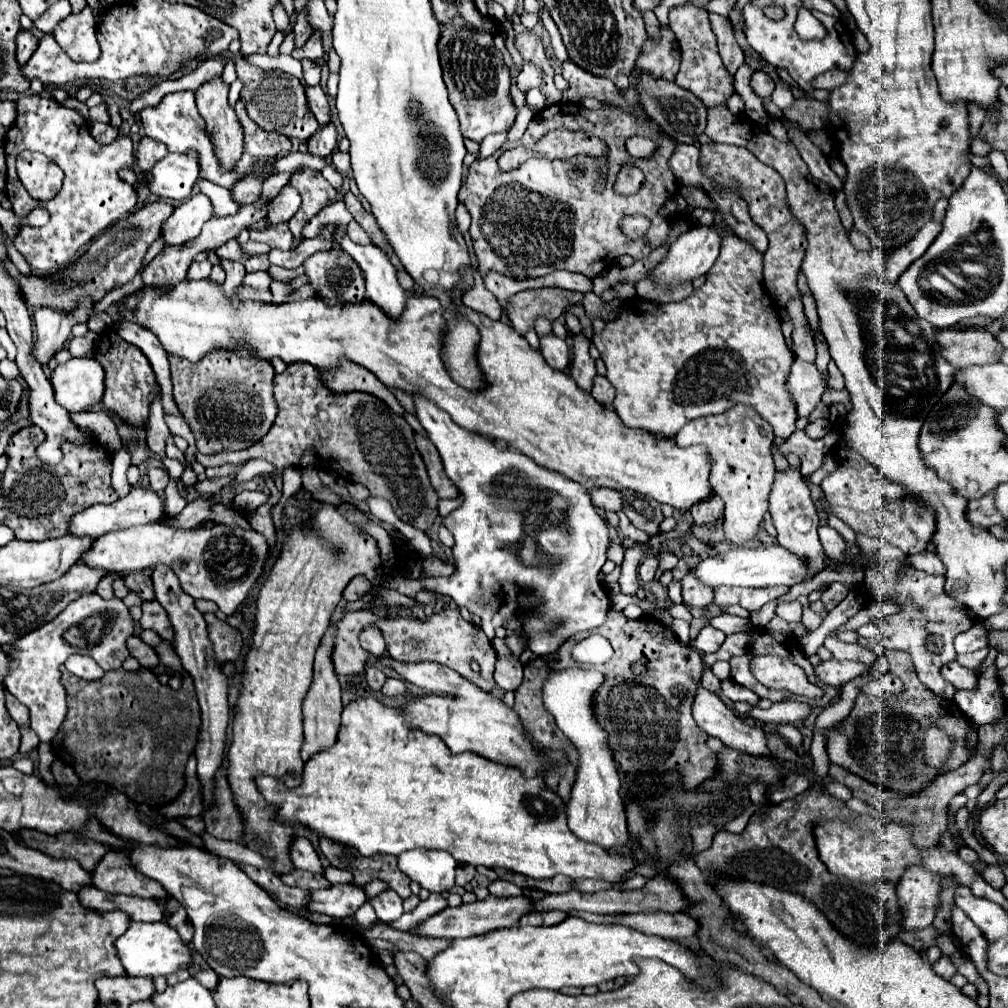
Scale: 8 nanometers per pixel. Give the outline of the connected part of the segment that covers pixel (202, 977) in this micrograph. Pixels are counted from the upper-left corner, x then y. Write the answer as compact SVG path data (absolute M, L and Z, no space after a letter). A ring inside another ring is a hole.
M207 968L207 970L199 970L197 974L193 974L193 978L199 980L205 988L215 988L215 986L217 986L217 974L211 972L211 968Z

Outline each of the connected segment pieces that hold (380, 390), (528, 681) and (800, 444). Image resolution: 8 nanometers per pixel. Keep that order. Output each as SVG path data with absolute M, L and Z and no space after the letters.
M343 362L339 368L335 368L331 372L321 370L321 374L323 374L323 384L327 384L327 388L333 390L333 392L351 392L351 390L367 392L367 394L373 394L373 396L381 398L393 412L399 412L401 416L405 414L405 408L397 402L393 392L387 390L377 380L375 374L371 374L369 370L365 370L357 364Z
M575 634L573 638L569 638L557 652L553 652L551 656L535 656L531 662L525 664L525 678L523 678L523 684L515 690L515 710L523 722L523 726L527 728L527 732L531 734L531 738L541 744L543 748L559 748L561 752L567 752L567 756L571 756L571 760L575 760L575 766L579 764L579 758L577 758L577 752L575 748L571 748L571 744L567 744L567 736L563 736L555 724L555 718L547 712L547 708L543 708L543 684L545 684L545 678L547 674L555 672L555 670L563 670L563 668L569 668L569 666L575 666L575 662L571 660L571 648L581 642L585 636L589 634Z
M839 428L835 432L831 430L827 436L823 436L819 440L813 440L803 430L797 430L791 434L791 438L787 442L777 444L775 448L781 456L787 456L787 454L799 456L801 474L813 474L817 468L821 468L823 456L837 444L839 436L841 436Z

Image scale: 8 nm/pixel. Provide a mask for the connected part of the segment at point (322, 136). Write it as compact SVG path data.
M333 122L323 124L315 136L311 136L311 140L307 140L309 152L311 154L319 154L319 156L331 156L335 146L337 146L337 128Z

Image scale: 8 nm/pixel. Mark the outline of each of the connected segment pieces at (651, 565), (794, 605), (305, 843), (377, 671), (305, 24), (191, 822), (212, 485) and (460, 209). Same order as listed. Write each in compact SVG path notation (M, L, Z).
M649 556L649 558L645 558L643 562L641 562L641 566L639 566L639 578L643 580L643 582L649 582L649 580L653 580L653 576L655 576L655 570L657 570L657 560L653 558L653 556Z
M779 602L775 614L787 622L799 622L801 620L801 602Z
M293 838L291 846L289 846L289 856L291 856L291 862L299 870L309 870L313 874L323 874L323 866L319 862L319 856L317 856L313 844L307 838Z
M369 664L369 666L367 666L365 678L367 678L369 688L373 688L373 690L381 690L381 686L383 686L385 680L387 680L385 672L383 672L379 666L375 666L375 664Z
M305 6L305 8L299 12L299 16L297 16L295 24L293 24L293 30L295 30L295 36L297 36L295 46L303 46L303 44L309 40L309 36L313 34L313 28L311 28L311 24L309 24L309 20L307 20L307 14L309 14L309 6Z
M196 816L193 818L187 818L187 820L179 820L185 828L189 828L193 834L200 836L205 832L205 824L201 816Z
M207 478L207 480L195 484L195 492L201 494L201 496L215 494L215 492L219 492L225 484L229 484L229 480L221 480L221 478L213 478L213 480L209 480L209 478Z
M459 204L459 206L457 206L455 216L457 216L457 224L459 224L461 234L467 234L467 232L469 232L469 224L471 224L471 216L467 214L467 210L465 210L465 206L463 206L463 204Z

